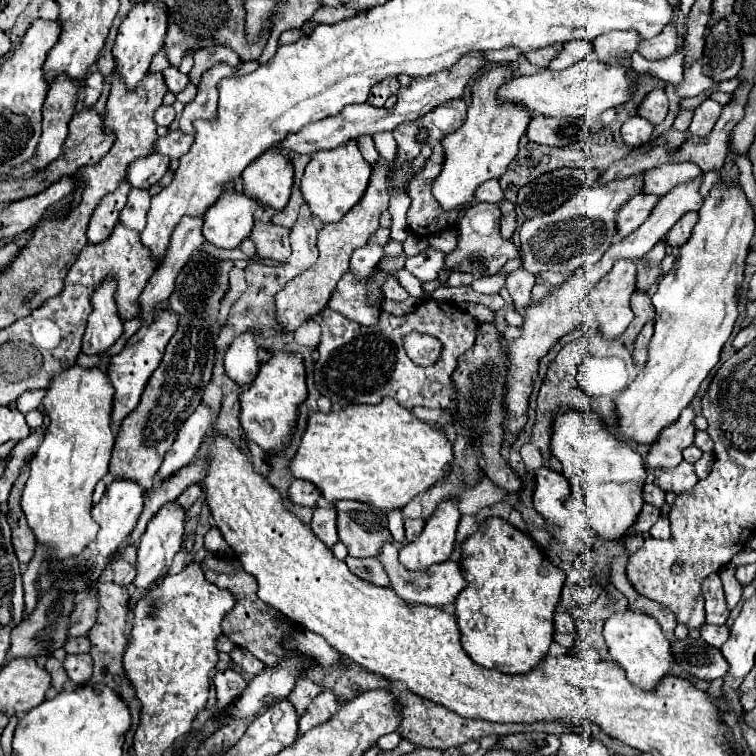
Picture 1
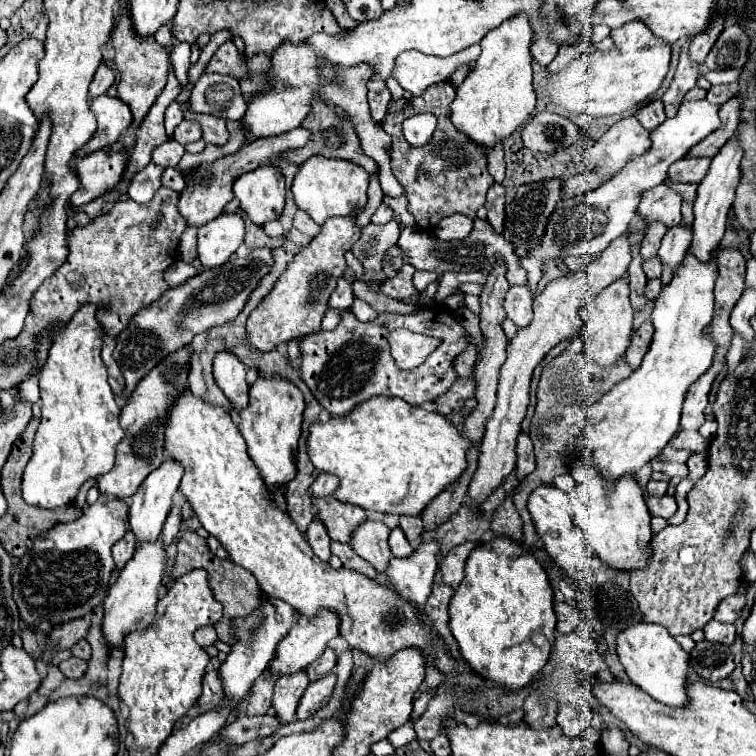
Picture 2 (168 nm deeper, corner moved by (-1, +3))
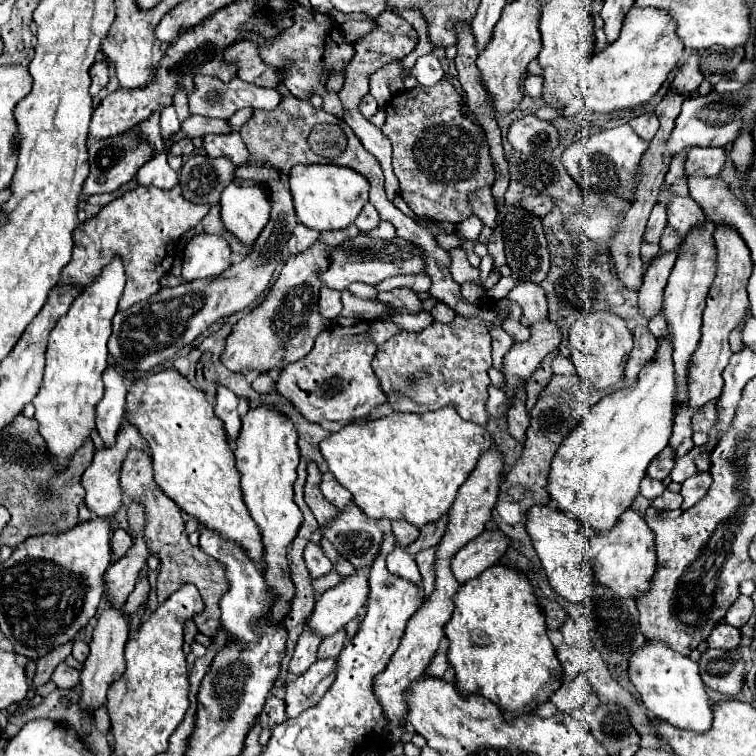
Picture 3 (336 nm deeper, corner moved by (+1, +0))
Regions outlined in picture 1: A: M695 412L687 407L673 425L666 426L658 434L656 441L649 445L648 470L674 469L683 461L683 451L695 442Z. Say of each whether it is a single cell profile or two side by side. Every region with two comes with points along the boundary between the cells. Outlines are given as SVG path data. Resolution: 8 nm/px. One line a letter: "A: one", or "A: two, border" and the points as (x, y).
A: one

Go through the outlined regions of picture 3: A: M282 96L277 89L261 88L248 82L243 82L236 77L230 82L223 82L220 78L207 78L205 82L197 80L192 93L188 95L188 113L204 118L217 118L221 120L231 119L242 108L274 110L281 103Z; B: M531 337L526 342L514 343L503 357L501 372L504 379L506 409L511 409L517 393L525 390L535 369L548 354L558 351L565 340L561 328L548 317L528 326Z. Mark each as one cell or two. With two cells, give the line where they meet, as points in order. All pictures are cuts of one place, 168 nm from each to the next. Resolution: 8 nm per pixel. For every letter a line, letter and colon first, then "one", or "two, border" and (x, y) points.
A: one
B: one

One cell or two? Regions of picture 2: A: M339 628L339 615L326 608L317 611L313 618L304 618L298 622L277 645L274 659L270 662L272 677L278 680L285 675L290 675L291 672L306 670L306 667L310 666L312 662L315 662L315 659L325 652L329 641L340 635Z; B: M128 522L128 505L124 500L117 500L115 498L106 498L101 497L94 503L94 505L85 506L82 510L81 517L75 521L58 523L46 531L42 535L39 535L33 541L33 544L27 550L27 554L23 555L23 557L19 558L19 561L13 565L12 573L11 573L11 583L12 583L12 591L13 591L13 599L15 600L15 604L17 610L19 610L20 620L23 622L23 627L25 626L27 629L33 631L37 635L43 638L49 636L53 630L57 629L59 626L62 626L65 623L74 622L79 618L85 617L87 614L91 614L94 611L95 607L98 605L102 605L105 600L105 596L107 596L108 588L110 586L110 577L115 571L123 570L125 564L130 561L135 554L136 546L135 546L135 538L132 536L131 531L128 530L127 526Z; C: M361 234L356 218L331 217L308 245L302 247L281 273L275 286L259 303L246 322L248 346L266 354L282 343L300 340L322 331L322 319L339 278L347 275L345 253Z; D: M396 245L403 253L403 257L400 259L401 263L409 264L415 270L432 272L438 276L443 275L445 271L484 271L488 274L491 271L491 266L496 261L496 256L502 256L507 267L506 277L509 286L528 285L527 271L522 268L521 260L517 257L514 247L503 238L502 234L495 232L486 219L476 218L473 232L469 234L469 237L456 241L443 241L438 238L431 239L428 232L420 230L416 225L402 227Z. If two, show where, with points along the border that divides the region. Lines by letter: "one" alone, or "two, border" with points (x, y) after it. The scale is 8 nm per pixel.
A: one
B: two, border (127, 529), (111, 547), (111, 555), (116, 570)
C: one
D: one

